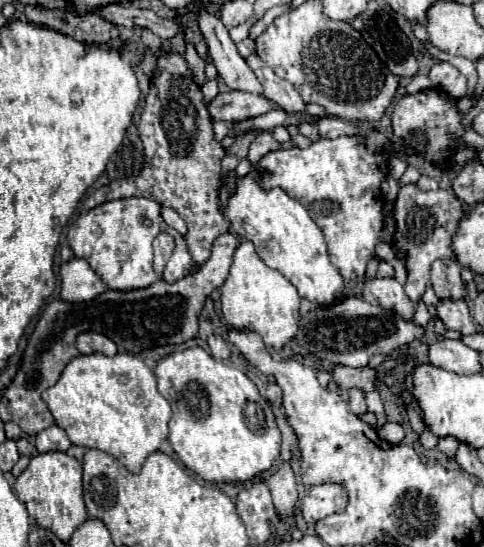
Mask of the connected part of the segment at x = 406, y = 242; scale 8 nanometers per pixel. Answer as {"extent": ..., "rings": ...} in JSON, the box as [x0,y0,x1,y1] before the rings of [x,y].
{"extent":[392,184,466,302],"rings":[[[406,184],[400,188],[394,204],[396,230],[392,236],[392,248],[396,252],[396,258],[406,268],[408,278],[404,284],[404,292],[412,302],[420,302],[424,290],[430,286],[430,268],[434,260],[438,258],[452,258],[454,262],[458,260],[452,250],[452,238],[464,216],[466,214],[462,210],[462,202],[454,194],[448,194],[446,190],[424,192],[416,184]]]}

